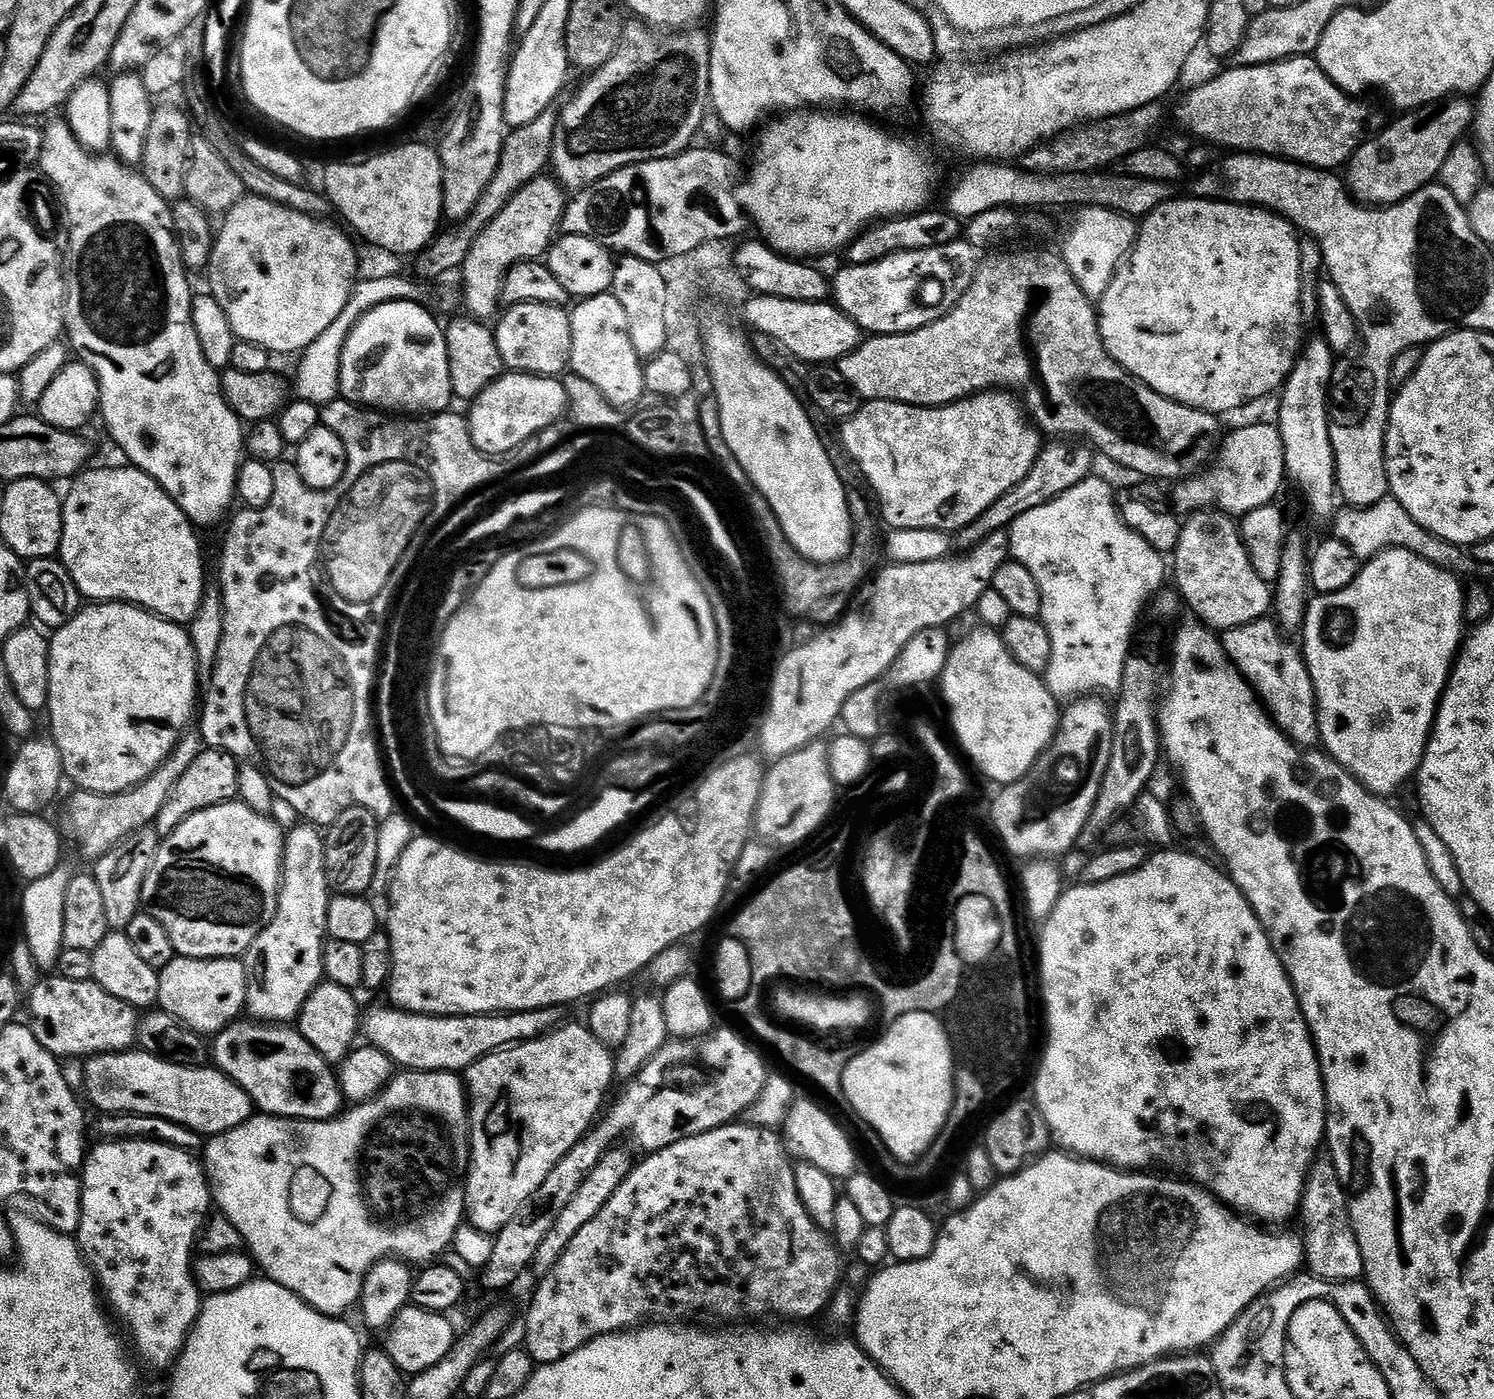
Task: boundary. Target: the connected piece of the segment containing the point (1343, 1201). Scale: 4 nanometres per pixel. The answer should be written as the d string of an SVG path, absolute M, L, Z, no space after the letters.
M1320 1158L1312 1165L1308 1182L1304 1185L1304 1196L1300 1199L1299 1215L1304 1216L1304 1232L1302 1239L1306 1249L1306 1268L1318 1280L1328 1280L1331 1284L1350 1284L1359 1281L1364 1274L1362 1250L1358 1250L1358 1238L1354 1234L1354 1226L1348 1209L1348 1193L1346 1186L1338 1178L1338 1170L1331 1159Z

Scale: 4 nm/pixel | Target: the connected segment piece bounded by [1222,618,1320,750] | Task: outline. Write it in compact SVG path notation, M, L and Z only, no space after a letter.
M1275 619L1255 620L1223 633L1222 649L1252 686L1264 708L1276 721L1276 727L1282 729L1289 740L1299 744L1301 749L1312 750L1320 744L1314 682L1301 649L1297 645L1295 648L1283 635L1287 636Z

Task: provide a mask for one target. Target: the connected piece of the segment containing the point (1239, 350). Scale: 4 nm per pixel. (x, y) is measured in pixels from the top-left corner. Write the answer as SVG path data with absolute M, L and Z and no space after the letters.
M1173 198L1159 204L1149 216L1143 217L1136 233L1136 242L1132 251L1124 257L1124 263L1114 274L1110 286L1104 296L1098 300L1098 319L1100 333L1104 339L1106 350L1136 380L1141 380L1158 394L1176 400L1191 408L1201 408L1204 412L1221 414L1232 412L1251 400L1260 400L1263 396L1279 393L1284 381L1292 373L1302 351L1304 325L1301 322L1300 306L1300 252L1301 237L1297 229L1289 224L1283 216L1274 212L1246 204L1230 204L1223 200L1202 200Z

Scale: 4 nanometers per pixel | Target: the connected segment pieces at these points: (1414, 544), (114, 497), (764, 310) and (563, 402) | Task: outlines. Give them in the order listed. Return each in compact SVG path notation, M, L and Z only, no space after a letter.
M1393 496L1384 497L1382 502L1368 508L1345 507L1335 515L1335 520L1333 532L1335 539L1346 542L1354 551L1355 556L1364 562L1371 560L1388 548L1406 547L1411 552L1426 558L1431 564L1438 565L1462 578L1472 575L1474 566L1476 567L1473 555L1469 553L1467 555L1465 553L1467 551L1461 545L1448 543L1419 526Z
M93 467L71 481L72 489L62 500L64 517L58 559L66 566L85 601L134 604L172 624L191 625L206 595L204 556L200 553L197 529L154 478L147 476L141 468L123 467Z
M756 294L744 306L744 316L753 324L751 327L755 331L778 338L799 360L811 366L831 365L862 343L859 326L832 302L823 304L790 302L782 298Z
M509 371L499 376L486 390L482 390L475 400L471 401L469 412L466 412L468 430L472 435L474 446L486 456L493 458L507 457L507 452L523 449L524 443L531 440L547 428L559 425L560 419L565 419L568 411L568 395L559 379L551 376L530 376L527 372Z

